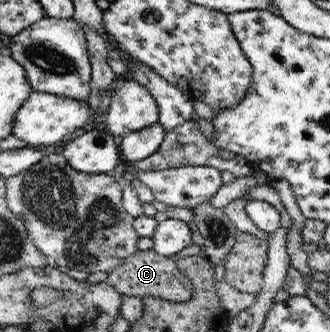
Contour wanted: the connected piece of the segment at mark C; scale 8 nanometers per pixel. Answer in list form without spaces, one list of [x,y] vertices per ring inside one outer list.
[[[154,249],[137,250],[129,256],[120,266],[108,273],[107,281],[120,292],[122,296],[130,295],[141,298],[156,297],[166,301],[188,302],[194,296],[194,288],[191,280],[183,276],[173,258],[164,258]]]

